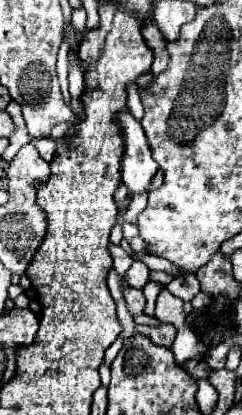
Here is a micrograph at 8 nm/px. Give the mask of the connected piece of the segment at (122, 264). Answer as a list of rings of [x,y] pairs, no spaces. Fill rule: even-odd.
[[[110,244],[110,252],[112,252],[112,258],[114,258],[114,270],[116,270],[118,276],[120,276],[120,288],[122,288],[122,294],[124,294],[126,290],[132,288],[132,286],[126,282],[126,270],[130,268],[132,258],[130,258],[120,246],[114,246],[114,244]]]

